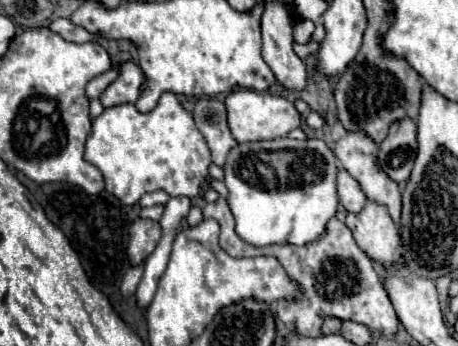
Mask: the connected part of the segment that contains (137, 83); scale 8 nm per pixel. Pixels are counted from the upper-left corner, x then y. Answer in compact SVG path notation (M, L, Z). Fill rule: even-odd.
M133 61L123 63L121 65L121 75L101 95L103 107L135 103L139 99L139 95L141 95L141 89L143 89L145 81L147 79L145 79L139 65L135 65Z

